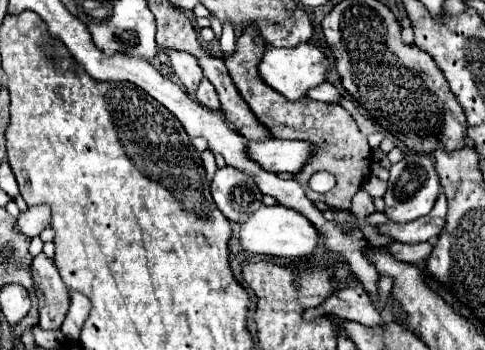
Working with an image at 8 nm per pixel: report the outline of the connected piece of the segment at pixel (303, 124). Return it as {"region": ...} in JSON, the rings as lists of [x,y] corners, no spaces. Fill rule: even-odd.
{"region":[[[245,30],[241,34],[241,38],[237,40],[235,54],[225,58],[225,64],[229,68],[233,84],[237,86],[237,92],[249,104],[255,118],[265,126],[265,130],[273,138],[305,140],[319,148],[311,154],[311,158],[305,162],[305,166],[293,176],[307,190],[307,198],[313,202],[327,202],[339,210],[349,210],[351,198],[359,192],[363,180],[371,174],[371,148],[367,144],[367,138],[359,132],[353,116],[345,108],[341,108],[337,104],[309,100],[309,98],[291,102],[291,100],[283,98],[281,94],[275,94],[275,90],[271,90],[269,86],[263,86],[263,82],[259,82],[259,74],[257,74],[259,58],[263,58],[263,52],[265,52],[263,40],[255,38],[255,34],[251,34],[251,30]],[[319,170],[327,170],[337,178],[335,188],[325,194],[313,192],[307,184],[311,174],[315,174]]]}

